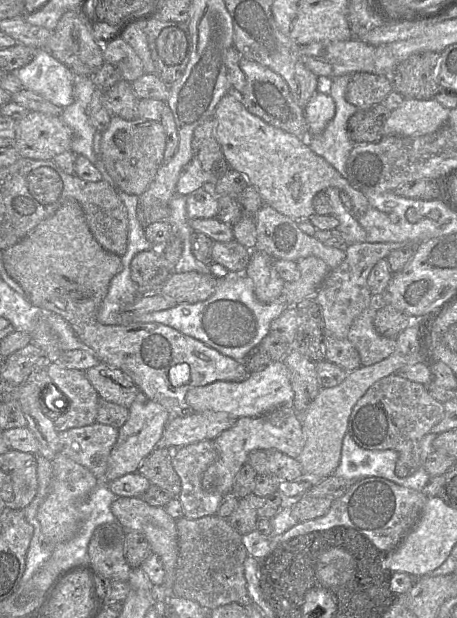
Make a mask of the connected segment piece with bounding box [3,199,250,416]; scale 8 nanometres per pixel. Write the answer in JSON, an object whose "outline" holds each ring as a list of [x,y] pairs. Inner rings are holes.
{"outline":[[[69,199],[49,218],[36,226],[24,239],[3,251],[7,273],[21,286],[28,301],[43,312],[52,312],[64,318],[84,344],[83,349],[93,353],[99,361],[121,370],[137,386],[139,392],[164,406],[171,416],[185,416],[194,410],[186,402],[186,393],[192,387],[205,386],[215,381],[241,382],[249,372],[237,361],[223,355],[203,342],[161,323],[135,322],[104,325],[97,320],[99,307],[110,281],[122,269],[121,257],[104,250],[92,235],[80,204]]]}

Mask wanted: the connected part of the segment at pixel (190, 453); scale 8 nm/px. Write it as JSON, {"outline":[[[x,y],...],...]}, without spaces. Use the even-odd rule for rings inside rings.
{"outline":[[[203,440],[173,450],[173,467],[181,480],[178,499],[183,506],[184,517],[198,519],[217,513],[224,495],[205,491],[202,478],[218,457],[214,440]]]}

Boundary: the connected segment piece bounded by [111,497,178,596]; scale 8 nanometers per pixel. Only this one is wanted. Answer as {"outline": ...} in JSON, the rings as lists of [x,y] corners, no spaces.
{"outline":[[[118,497],[112,504],[111,504],[111,511],[116,517],[117,521],[127,530],[127,531],[137,531],[141,532],[145,535],[146,539],[148,540],[150,547],[151,547],[151,552],[152,554],[156,554],[160,557],[163,568],[165,571],[165,577],[164,577],[164,586],[170,590],[170,596],[171,596],[171,588],[174,584],[175,580],[175,573],[176,573],[176,565],[177,565],[177,558],[178,558],[178,533],[177,533],[177,527],[176,527],[176,520],[172,518],[165,510],[165,507],[155,507],[151,506],[148,503],[146,503],[142,497]]]}

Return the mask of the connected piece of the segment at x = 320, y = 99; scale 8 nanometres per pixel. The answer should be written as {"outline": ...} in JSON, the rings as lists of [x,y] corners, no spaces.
{"outline":[[[325,87],[318,90],[304,108],[307,135],[323,133],[335,116],[335,102]]]}

